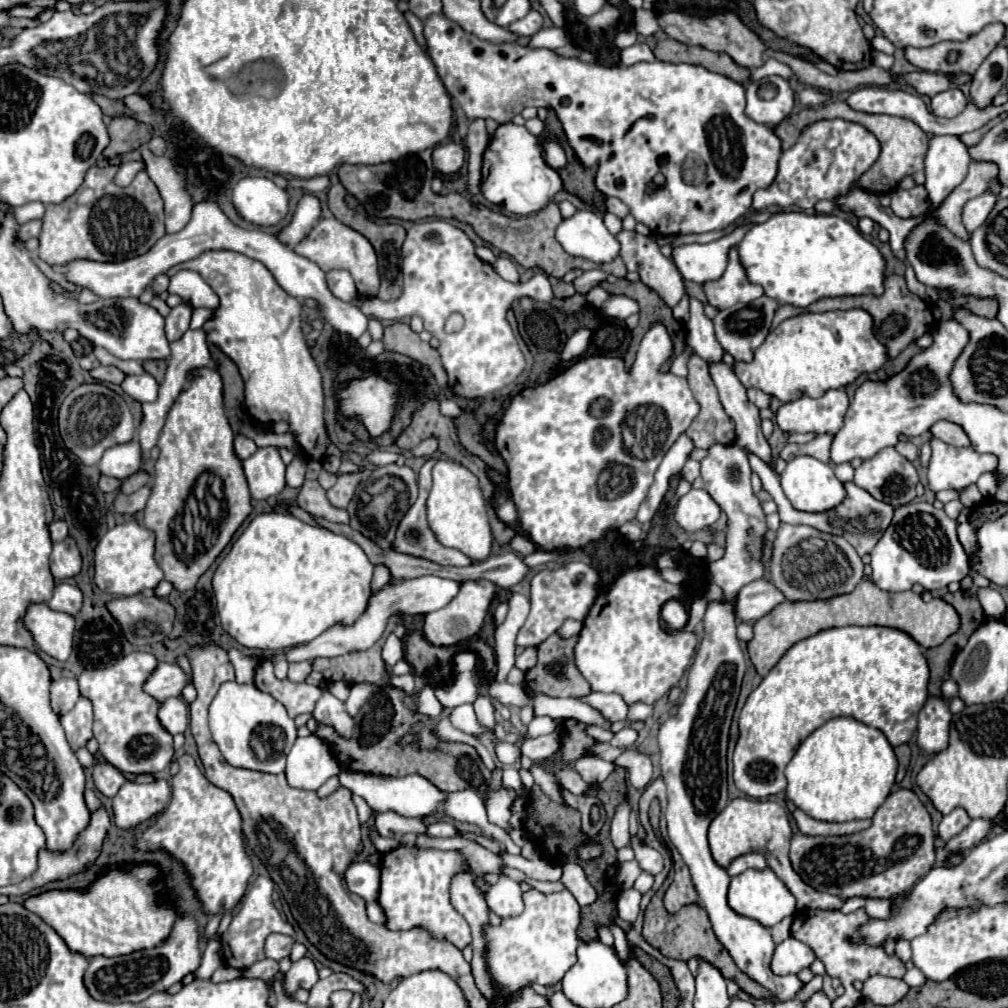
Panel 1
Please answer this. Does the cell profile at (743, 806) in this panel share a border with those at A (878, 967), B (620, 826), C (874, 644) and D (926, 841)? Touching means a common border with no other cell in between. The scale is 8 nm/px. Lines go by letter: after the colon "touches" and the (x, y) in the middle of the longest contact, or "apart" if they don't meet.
A: touches (818, 908)
B: apart
C: touches (755, 798)
D: touches (802, 879)

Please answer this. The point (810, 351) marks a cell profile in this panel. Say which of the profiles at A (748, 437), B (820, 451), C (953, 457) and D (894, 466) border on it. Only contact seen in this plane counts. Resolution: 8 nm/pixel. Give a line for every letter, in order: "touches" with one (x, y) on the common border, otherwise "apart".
A: touches (739, 379)
B: apart
C: apart
D: apart

